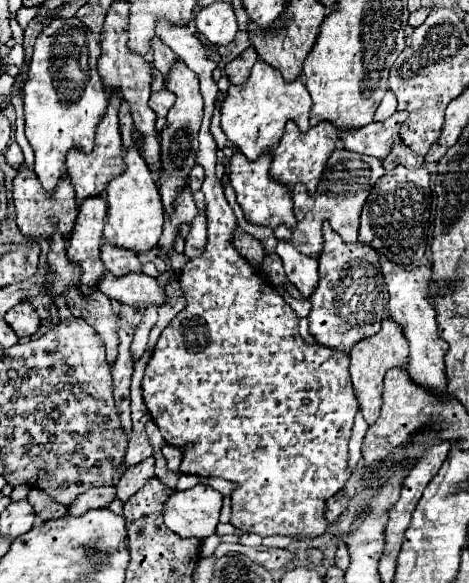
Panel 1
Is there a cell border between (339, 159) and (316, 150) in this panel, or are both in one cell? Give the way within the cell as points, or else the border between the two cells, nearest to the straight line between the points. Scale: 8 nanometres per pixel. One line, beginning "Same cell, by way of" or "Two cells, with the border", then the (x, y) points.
Two cells, with the border (291, 189), (295, 185), (303, 184), (310, 194), (314, 194), (330, 154), (339, 145)

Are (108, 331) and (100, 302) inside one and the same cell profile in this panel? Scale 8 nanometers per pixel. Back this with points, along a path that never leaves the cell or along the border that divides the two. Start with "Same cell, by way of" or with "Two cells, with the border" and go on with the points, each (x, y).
Same cell, by way of (101, 317)

